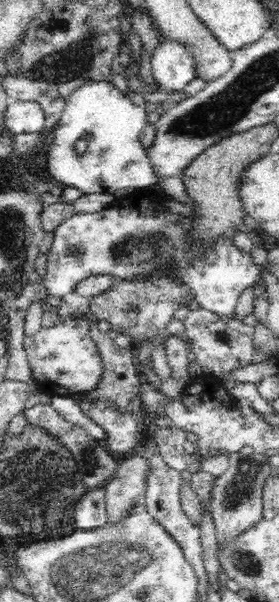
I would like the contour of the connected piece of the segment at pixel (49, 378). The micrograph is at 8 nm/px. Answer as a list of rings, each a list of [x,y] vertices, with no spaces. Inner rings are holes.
[[[82,312],[62,319],[50,327],[41,327],[34,335],[23,339],[34,380],[42,392],[49,395],[72,396],[94,389],[102,373],[102,364],[95,341],[90,335],[91,321]]]

